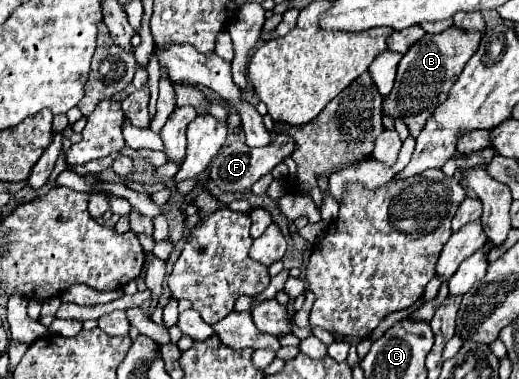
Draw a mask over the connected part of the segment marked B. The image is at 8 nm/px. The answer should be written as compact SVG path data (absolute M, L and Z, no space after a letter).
M452 27L450 31L442 31L438 35L426 33L402 57L394 89L384 99L384 113L392 115L394 119L402 119L408 125L410 133L416 137L422 131L426 119L434 113L434 107L438 107L438 103L448 97L454 79L458 79L458 71L462 71L466 61L474 55L480 45L480 39L480 31L462 31L458 27Z

